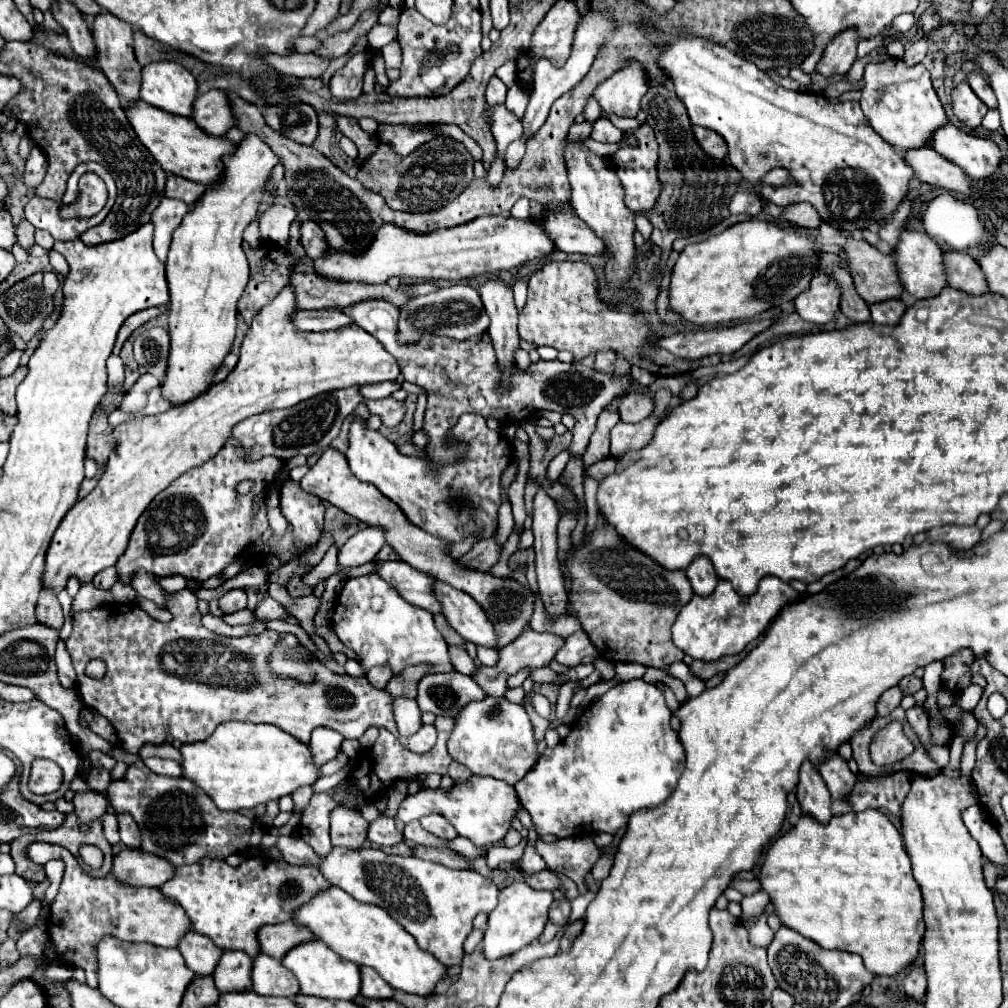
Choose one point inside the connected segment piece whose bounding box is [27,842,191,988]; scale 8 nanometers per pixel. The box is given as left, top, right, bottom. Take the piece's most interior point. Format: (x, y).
(86, 909)

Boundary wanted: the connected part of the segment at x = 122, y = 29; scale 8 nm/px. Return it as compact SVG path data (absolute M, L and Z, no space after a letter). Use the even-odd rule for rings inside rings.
M103 12L101 16L95 18L93 38L95 38L95 46L97 46L97 64L103 70L103 74L107 76L107 80L113 84L117 96L121 98L123 108L139 102L141 100L141 96L139 96L141 66L133 54L133 30L131 30L131 26L119 18L115 18L113 14Z

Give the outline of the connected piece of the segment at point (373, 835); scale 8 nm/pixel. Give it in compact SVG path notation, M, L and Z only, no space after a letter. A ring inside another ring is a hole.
M381 814L369 826L369 842L379 844L379 846L397 846L403 842L403 832L397 830L393 818L387 818Z

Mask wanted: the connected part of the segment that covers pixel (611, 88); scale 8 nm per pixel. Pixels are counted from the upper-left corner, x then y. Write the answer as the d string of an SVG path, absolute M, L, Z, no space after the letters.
M625 64L619 72L607 78L593 94L601 106L601 118L629 116L635 118L641 108L641 98L647 92L645 70L639 64Z

